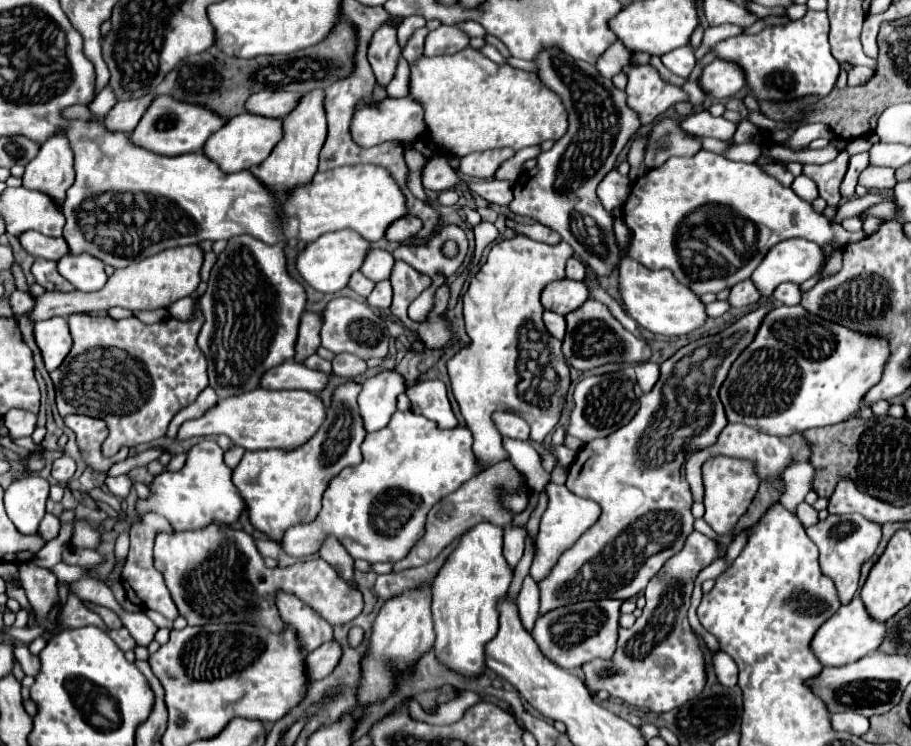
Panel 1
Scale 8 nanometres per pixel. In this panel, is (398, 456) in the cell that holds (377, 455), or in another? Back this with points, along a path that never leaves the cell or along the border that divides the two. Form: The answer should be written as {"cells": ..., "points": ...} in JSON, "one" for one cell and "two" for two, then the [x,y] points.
{"cells":"one","points":[[387,459]]}

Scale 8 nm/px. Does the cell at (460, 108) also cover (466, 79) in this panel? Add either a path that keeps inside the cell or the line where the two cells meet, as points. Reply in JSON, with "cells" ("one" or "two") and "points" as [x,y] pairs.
{"cells":"one","points":[[461,95]]}

